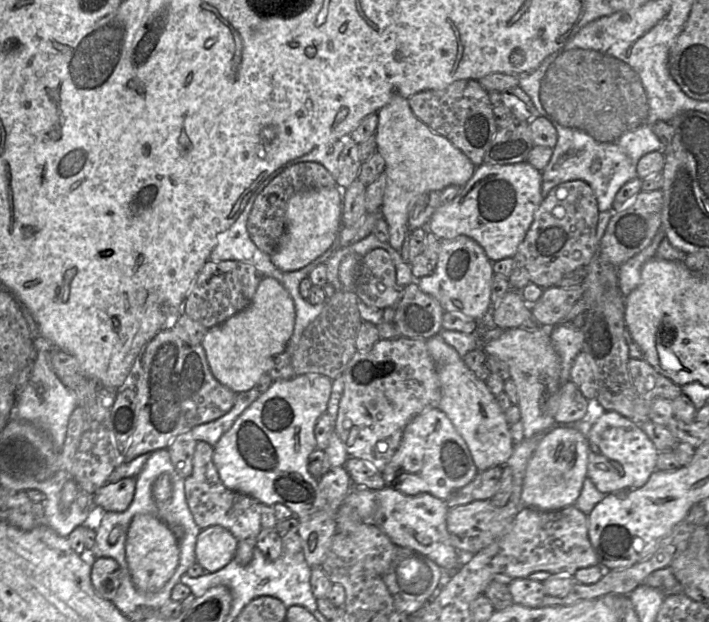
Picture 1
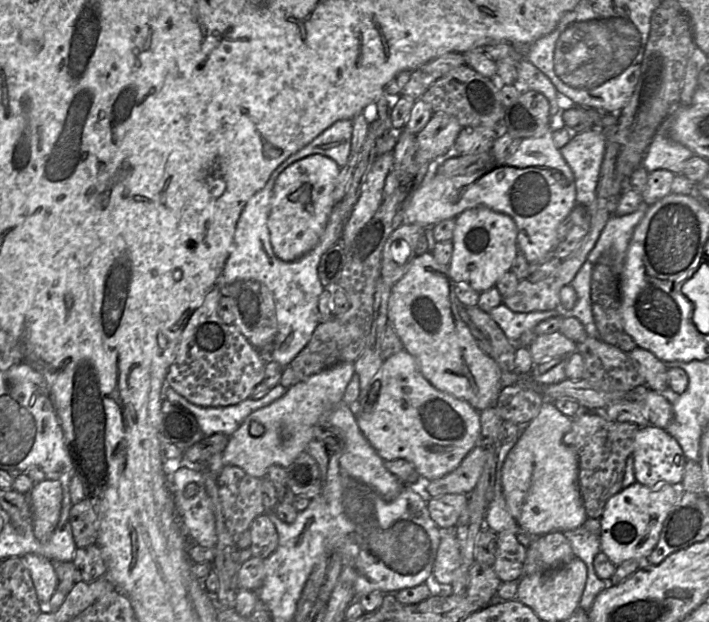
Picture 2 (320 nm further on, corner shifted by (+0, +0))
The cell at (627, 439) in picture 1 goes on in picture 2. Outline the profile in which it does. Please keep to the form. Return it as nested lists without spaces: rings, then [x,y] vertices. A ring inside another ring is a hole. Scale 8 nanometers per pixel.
[[[654,425],[639,428],[634,439],[632,456],[637,482],[648,487],[669,483],[680,488],[687,458],[679,443],[665,429]]]

